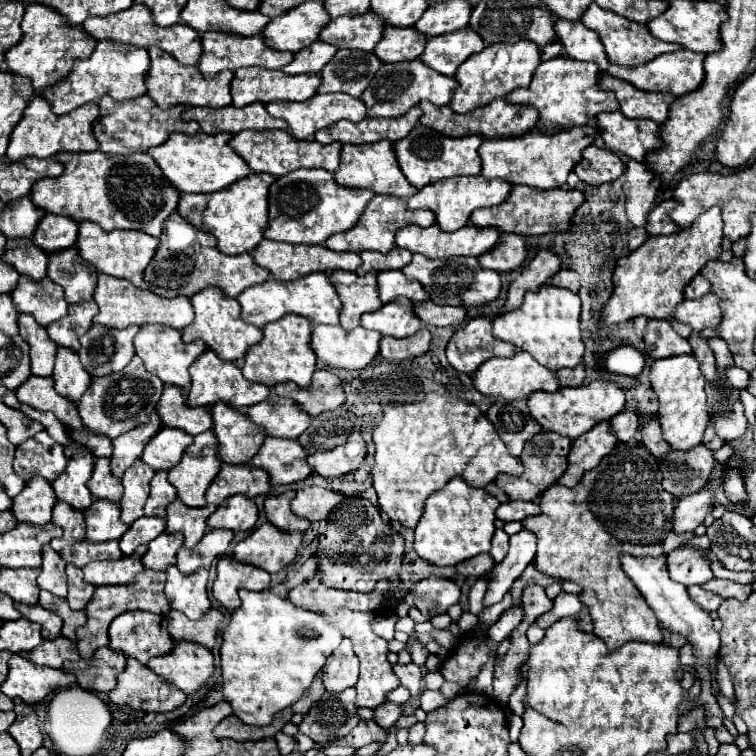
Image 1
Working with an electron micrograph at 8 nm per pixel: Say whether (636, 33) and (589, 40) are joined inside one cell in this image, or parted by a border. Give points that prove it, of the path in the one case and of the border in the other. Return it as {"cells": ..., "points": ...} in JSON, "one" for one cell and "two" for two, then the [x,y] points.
{"cells":"two","points":[[581,19],[581,21],[588,28],[595,30],[600,35],[600,40],[604,45],[608,60],[611,63]]}

